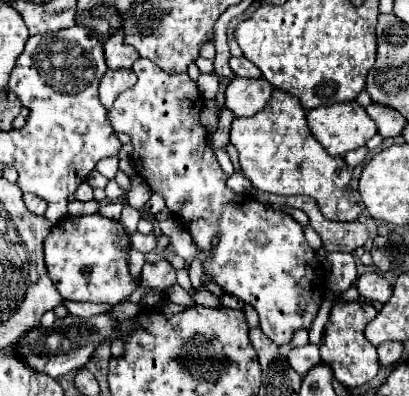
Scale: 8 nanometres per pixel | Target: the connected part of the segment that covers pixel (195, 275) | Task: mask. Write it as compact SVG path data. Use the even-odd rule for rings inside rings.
M194 259L189 265L188 274L190 277L191 284L194 288L201 288L202 282L201 278L204 274L202 264L198 259Z

